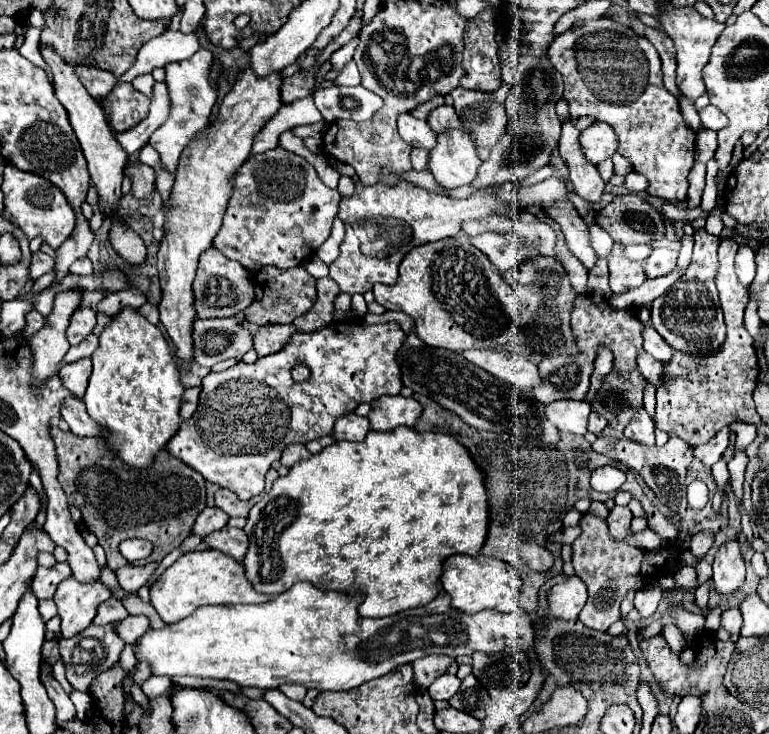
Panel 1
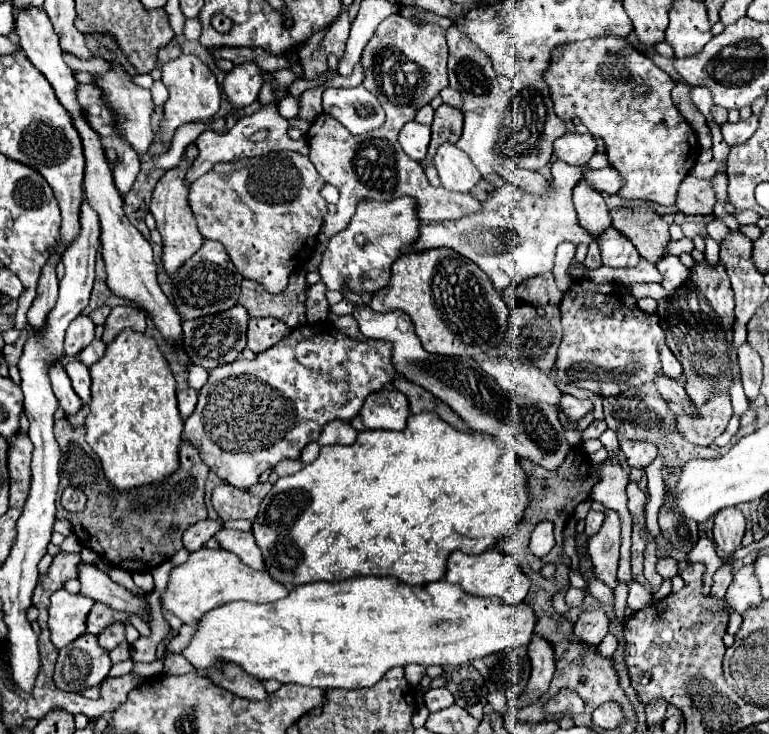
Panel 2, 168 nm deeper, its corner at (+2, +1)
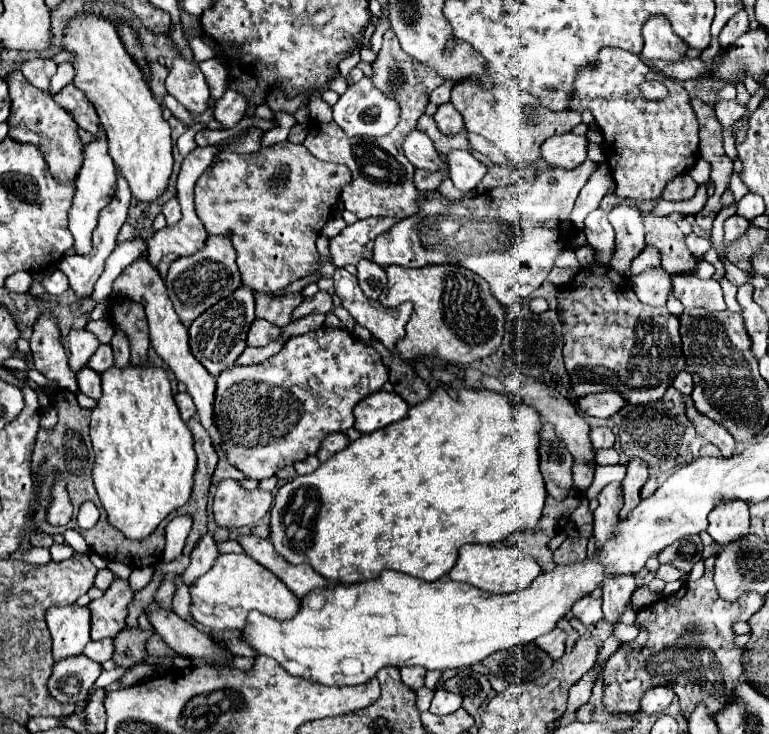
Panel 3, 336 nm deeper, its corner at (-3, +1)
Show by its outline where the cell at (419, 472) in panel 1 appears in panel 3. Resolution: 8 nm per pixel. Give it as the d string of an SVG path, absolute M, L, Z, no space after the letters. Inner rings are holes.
M441 386L432 388L432 394L412 406L408 410L408 416L404 420L398 420L386 428L380 428L372 434L362 434L358 440L350 442L348 448L340 450L334 458L328 462L320 464L318 470L306 476L296 476L290 482L286 482L282 488L278 488L276 498L274 498L274 508L272 508L272 518L270 518L270 542L276 548L280 556L284 556L290 564L310 564L318 574L322 574L328 580L340 580L342 584L358 584L366 580L376 580L382 570L398 570L402 574L420 578L420 580L438 580L444 574L450 572L458 558L458 550L464 544L494 544L502 542L510 534L518 530L532 530L544 508L546 500L546 488L544 488L544 478L540 472L540 456L538 456L538 438L542 430L540 418L520 418L522 404L510 402L504 394L488 389L468 390L468 388L458 388L457 399Z

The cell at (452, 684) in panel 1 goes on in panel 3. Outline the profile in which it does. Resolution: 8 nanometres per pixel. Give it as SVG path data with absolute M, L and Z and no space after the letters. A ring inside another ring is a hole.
M436 690L434 698L430 702L430 712L438 714L438 716L446 716L446 714L456 712L460 708L460 704L462 704L462 698L458 694L452 694L448 690Z

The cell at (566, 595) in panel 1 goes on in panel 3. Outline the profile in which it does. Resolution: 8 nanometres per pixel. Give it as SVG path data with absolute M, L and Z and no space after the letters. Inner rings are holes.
M584 596L572 606L574 618L578 618L584 626L592 626L602 620L602 600L596 600L592 596Z

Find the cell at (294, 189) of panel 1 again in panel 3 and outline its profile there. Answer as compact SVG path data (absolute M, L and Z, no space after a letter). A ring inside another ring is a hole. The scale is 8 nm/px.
M290 140L280 142L270 148L260 148L252 154L222 154L214 160L210 168L198 178L194 188L196 212L208 234L228 236L236 248L236 264L242 274L242 284L256 292L280 292L288 284L306 278L310 274L320 274L320 278L330 278L330 260L320 260L316 250L316 240L322 226L330 218L330 210L346 184L352 182L350 170L344 164L322 162L312 156L302 144L292 144Z

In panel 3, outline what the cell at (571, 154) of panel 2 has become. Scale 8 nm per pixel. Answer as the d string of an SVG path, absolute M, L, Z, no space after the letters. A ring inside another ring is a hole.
M560 134L560 136L550 136L540 152L542 158L556 168L576 168L586 160L586 138L576 136L576 134Z

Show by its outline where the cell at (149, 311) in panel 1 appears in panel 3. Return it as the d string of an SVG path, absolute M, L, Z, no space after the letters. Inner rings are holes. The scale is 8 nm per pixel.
M116 332L110 346L112 346L112 352L114 352L114 366L116 368L126 368L126 364L130 364L128 338L122 332Z

